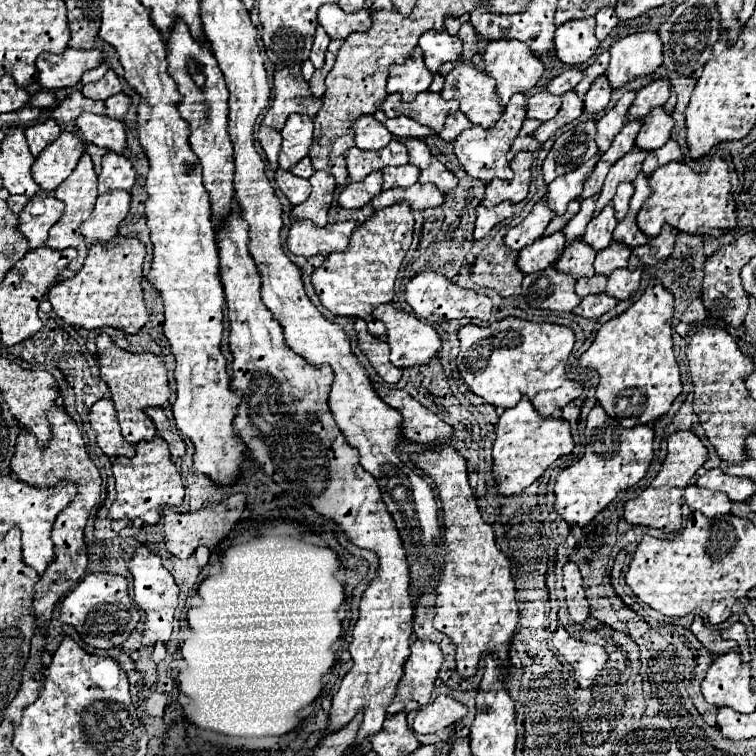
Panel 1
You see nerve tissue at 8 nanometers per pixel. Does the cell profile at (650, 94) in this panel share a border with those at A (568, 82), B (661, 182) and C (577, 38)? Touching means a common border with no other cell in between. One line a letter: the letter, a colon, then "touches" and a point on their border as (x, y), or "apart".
A: apart
B: apart
C: apart

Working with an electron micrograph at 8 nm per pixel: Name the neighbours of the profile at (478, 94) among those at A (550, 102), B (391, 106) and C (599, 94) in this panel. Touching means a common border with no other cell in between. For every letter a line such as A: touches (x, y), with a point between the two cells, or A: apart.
A: apart
B: touches (451, 98)
C: apart

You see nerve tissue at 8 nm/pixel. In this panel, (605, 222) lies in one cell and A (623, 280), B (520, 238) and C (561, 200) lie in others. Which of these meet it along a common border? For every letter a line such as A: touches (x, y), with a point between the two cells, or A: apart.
A: apart
B: apart
C: apart

